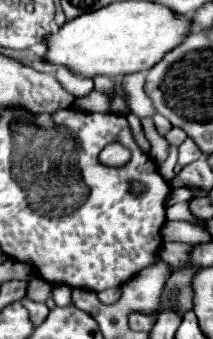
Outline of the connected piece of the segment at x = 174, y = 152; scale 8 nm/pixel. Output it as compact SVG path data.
M171 145L169 149L169 155L164 163L159 165L159 173L166 181L171 181L176 176L174 168L177 164L178 148Z

